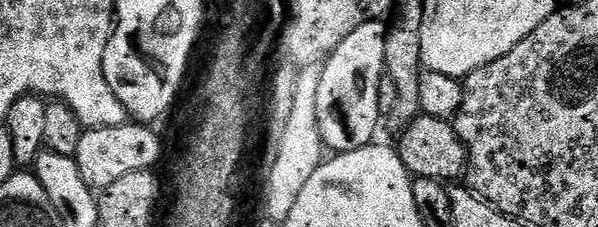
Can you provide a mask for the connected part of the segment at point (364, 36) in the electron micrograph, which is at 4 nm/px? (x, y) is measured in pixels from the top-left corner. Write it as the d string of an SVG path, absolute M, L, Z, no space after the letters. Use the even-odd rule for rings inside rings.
M381 19L364 21L339 47L327 58L321 70L319 91L315 95L315 111L319 119L319 135L322 146L334 154L350 153L370 144L377 133L377 124L382 124L383 114L379 107L379 83L386 76L385 72L385 39L387 36L386 22Z

